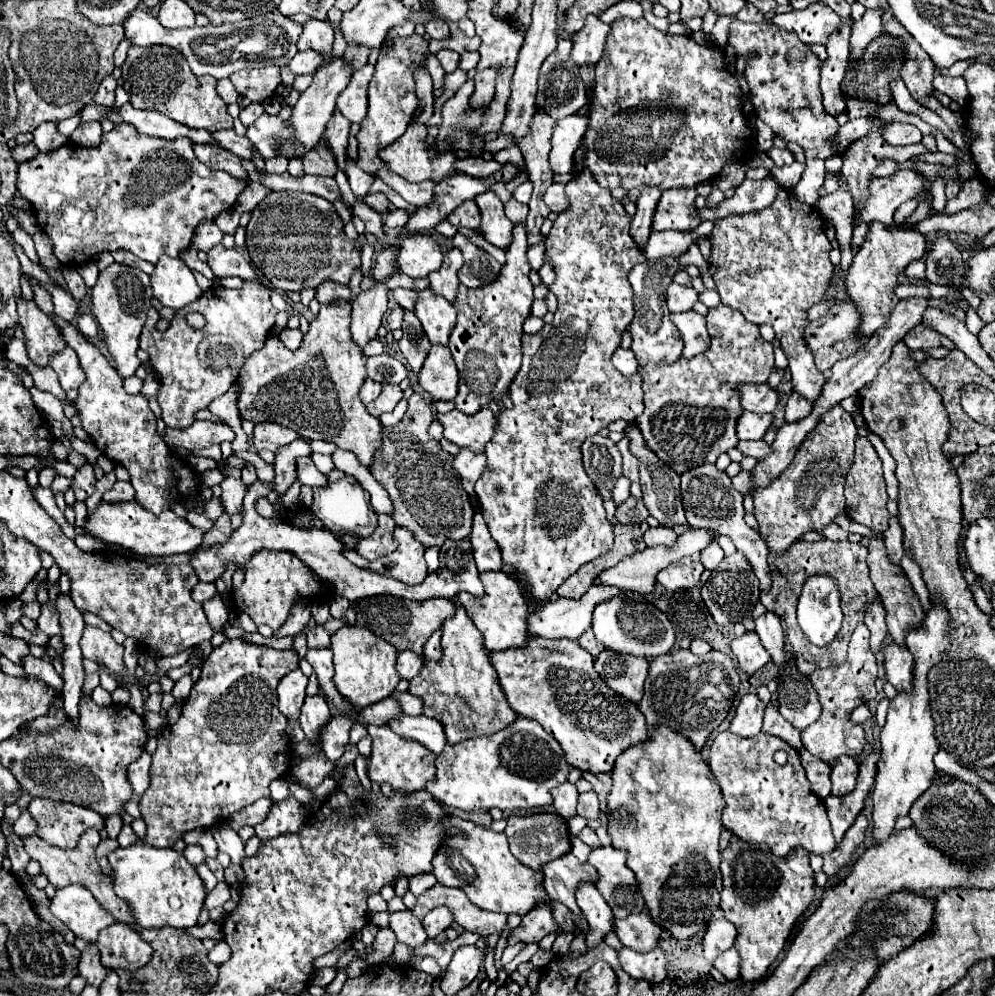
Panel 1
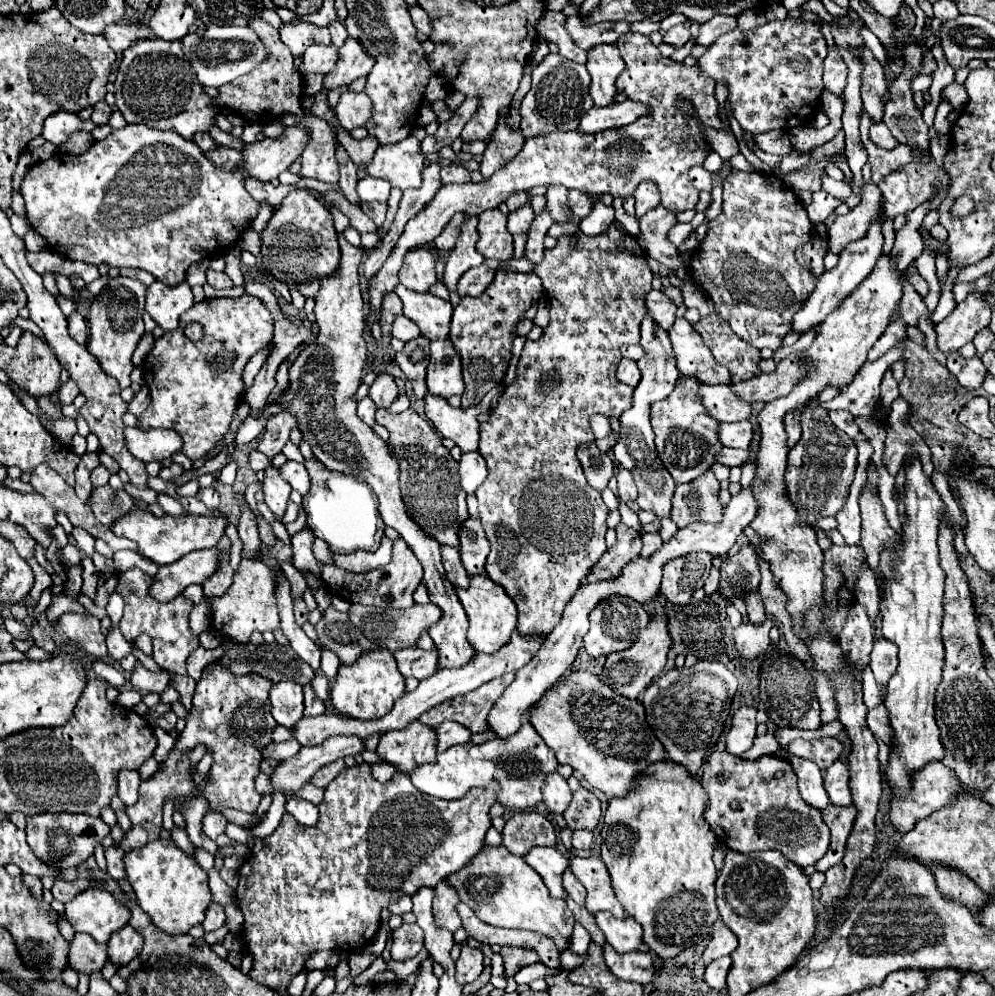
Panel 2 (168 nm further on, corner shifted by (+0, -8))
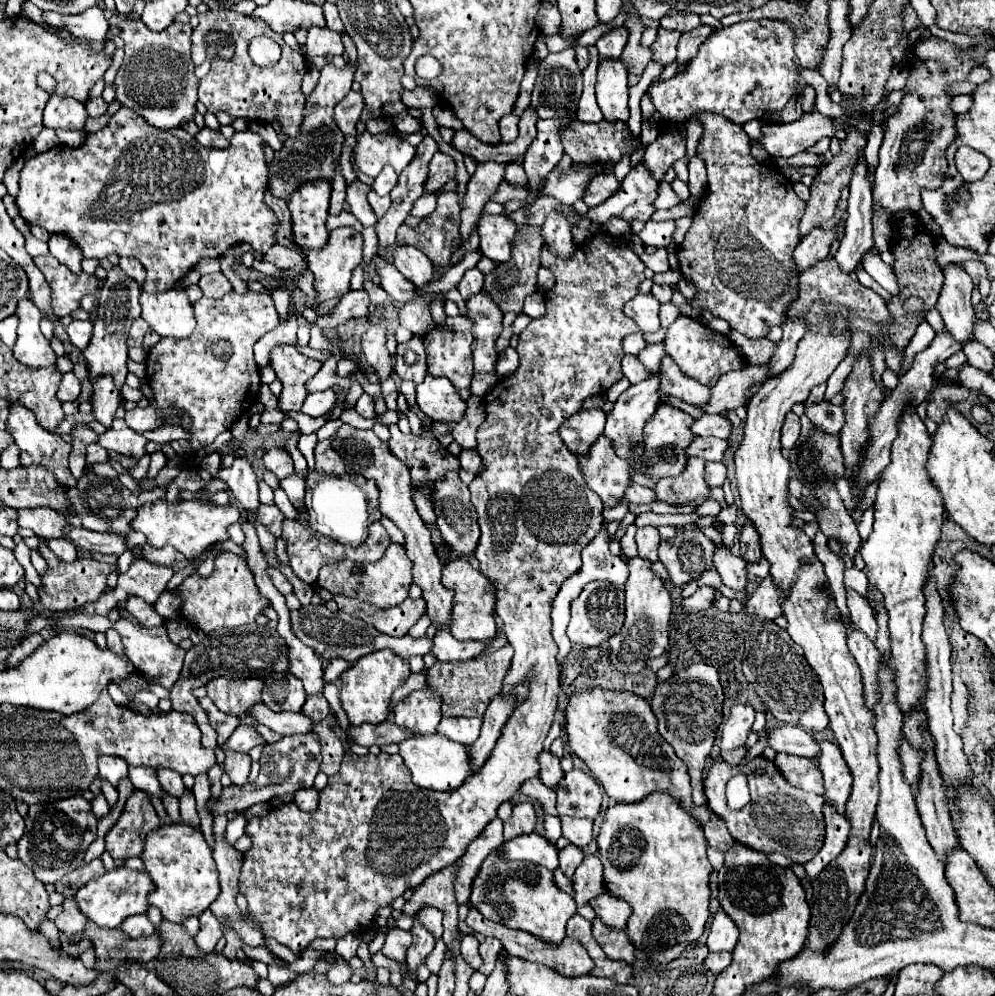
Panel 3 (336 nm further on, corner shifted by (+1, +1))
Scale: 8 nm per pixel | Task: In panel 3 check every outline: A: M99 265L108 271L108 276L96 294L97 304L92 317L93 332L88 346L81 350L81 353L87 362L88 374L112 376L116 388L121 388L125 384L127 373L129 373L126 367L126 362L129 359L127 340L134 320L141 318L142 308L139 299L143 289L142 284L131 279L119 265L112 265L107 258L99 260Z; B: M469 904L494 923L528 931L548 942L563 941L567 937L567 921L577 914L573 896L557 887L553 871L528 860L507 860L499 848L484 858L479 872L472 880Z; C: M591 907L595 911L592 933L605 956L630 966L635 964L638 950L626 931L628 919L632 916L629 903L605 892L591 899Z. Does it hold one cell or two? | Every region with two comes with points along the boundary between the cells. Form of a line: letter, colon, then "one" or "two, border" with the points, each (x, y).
A: one
B: one
C: two, border (595, 916), (609, 928), (625, 930)

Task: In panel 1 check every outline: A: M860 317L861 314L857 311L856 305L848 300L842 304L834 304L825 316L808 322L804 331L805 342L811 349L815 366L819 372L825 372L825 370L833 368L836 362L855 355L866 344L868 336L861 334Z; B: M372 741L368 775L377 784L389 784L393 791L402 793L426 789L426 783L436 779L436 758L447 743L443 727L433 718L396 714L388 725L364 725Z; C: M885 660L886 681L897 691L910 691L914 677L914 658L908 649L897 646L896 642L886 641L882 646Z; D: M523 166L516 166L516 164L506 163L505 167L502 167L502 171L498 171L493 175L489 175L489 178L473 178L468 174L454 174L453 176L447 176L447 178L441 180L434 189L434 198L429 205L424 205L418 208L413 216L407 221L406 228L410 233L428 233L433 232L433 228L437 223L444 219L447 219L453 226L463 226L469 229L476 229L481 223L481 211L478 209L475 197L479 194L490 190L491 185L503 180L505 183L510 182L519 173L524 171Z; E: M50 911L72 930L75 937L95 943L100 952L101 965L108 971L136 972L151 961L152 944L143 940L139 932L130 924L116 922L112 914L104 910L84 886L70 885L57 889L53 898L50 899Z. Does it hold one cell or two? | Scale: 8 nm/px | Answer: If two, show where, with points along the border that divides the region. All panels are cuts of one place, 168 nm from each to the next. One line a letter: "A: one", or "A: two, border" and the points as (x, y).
A: one
B: two, border (388, 725), (400, 737), (416, 740), (436, 755)
C: one
D: two, border (474, 199), (461, 202), (447, 218)
E: two, border (115, 922), (105, 927), (98, 934), (95, 943)

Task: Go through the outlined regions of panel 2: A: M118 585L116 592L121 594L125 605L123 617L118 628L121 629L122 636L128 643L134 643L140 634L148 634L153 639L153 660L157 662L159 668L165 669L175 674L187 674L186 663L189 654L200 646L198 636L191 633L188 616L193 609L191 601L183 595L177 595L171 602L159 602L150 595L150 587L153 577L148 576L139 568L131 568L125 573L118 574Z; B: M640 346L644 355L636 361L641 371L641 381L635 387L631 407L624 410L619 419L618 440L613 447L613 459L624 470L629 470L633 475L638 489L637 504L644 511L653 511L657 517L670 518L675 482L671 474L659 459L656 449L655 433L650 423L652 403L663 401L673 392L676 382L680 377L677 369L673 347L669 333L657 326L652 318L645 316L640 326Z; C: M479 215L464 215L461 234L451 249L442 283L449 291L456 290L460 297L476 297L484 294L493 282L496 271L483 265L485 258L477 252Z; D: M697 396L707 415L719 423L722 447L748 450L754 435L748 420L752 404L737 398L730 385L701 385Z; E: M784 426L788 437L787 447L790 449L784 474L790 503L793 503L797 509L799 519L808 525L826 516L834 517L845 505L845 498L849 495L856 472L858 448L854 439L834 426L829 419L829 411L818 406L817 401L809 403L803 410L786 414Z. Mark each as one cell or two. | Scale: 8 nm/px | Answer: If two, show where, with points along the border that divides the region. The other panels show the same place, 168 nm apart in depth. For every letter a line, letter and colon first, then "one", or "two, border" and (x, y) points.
A: one
B: one
C: two, border (482, 265), (471, 267), (457, 281), (456, 289)
D: two, border (747, 419), (733, 422), (719, 423)
E: two, border (800, 411), (800, 438), (794, 446), (789, 448)

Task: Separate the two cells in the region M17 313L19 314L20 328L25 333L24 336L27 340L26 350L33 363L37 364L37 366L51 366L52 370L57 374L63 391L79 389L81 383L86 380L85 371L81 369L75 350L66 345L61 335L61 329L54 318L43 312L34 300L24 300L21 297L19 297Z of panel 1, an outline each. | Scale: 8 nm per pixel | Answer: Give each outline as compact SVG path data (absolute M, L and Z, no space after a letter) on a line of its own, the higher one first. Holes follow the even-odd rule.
M19 297L17 305L19 325L25 333L26 350L37 366L48 365L49 357L65 349L61 329L54 318L43 312L34 300Z
M66 345L64 350L52 354L48 360L50 362L48 366L51 366L52 370L56 372L63 391L79 389L81 383L86 380L85 371L81 369L78 356L73 348Z

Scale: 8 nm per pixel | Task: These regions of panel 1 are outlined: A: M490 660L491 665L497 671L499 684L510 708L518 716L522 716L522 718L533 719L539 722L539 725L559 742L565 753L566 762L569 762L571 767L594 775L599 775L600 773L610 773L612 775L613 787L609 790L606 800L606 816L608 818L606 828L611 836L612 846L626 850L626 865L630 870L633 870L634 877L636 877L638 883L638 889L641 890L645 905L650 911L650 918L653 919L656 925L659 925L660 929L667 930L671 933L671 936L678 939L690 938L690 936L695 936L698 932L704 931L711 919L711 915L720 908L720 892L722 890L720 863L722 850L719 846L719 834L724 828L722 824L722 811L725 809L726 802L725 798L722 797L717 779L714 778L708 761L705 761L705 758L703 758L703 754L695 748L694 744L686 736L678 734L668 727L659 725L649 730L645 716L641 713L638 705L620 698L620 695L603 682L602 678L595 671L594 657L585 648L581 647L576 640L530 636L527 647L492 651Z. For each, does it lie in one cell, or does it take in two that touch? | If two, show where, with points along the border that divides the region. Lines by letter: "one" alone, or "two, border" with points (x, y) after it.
A: two, border (649, 730), (647, 732), (648, 736), (645, 739), (631, 745), (615, 759), (611, 773)

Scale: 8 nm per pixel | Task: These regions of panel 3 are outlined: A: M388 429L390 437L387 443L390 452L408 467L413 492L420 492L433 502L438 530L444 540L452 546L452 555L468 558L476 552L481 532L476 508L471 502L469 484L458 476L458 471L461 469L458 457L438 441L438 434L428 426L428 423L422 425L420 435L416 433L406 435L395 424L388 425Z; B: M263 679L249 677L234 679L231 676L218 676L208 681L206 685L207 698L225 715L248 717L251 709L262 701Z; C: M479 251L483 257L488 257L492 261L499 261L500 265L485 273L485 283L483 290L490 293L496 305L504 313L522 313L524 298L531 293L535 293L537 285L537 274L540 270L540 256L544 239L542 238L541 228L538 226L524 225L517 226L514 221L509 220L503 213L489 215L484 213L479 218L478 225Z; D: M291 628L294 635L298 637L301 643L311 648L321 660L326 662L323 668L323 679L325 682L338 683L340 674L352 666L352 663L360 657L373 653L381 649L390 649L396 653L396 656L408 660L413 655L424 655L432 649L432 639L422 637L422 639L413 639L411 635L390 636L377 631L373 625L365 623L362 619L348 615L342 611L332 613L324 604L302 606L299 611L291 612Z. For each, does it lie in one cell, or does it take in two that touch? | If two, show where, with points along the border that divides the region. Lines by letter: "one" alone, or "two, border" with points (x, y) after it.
A: two, border (457, 473), (449, 471), (434, 486), (434, 491), (431, 494), (433, 501)
B: one
C: two, border (518, 227), (510, 246), (510, 257), (500, 263)
D: two, border (325, 661), (339, 657), (351, 663)

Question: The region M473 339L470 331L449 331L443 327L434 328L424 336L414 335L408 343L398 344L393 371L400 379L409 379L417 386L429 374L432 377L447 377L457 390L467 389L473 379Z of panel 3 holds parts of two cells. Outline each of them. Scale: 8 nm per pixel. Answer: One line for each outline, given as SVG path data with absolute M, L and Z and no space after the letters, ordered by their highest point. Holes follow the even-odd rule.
M437 327L423 338L429 375L447 377L457 390L469 388L473 379L472 333Z
M414 335L408 343L398 344L393 371L400 376L400 379L409 379L418 386L429 374L427 363L424 338L420 335Z

